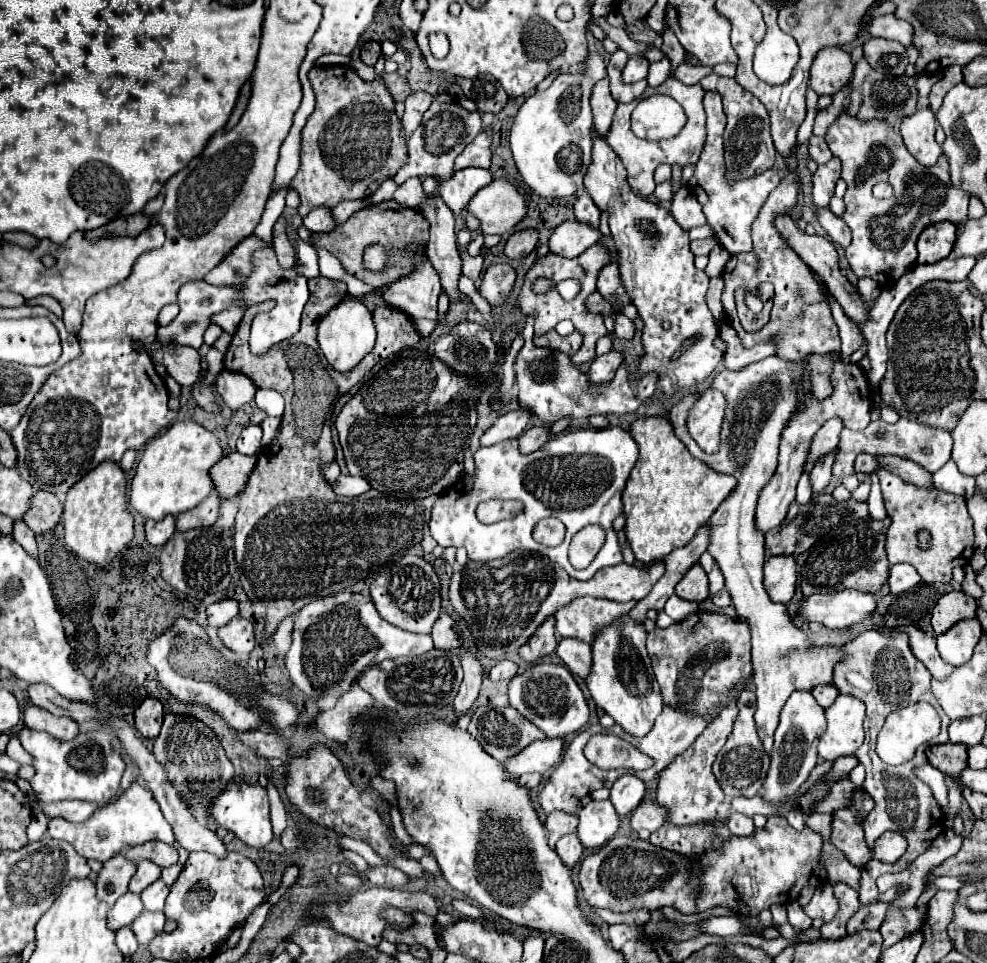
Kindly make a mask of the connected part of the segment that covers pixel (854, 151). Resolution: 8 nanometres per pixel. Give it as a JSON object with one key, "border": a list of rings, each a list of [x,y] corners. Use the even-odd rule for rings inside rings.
{"border":[[[844,105],[844,111],[826,133],[830,151],[842,161],[842,179],[848,183],[844,195],[846,213],[842,219],[852,229],[854,240],[845,249],[845,256],[856,277],[872,277],[886,287],[912,269],[918,257],[916,241],[928,225],[940,221],[962,225],[966,221],[970,193],[950,183],[948,159],[944,155],[936,165],[924,167],[910,155],[900,131],[890,127],[884,119],[862,121],[850,117],[846,109],[848,105]],[[910,177],[912,189],[908,189],[906,195],[906,181],[910,183]],[[878,181],[888,181],[894,189],[894,197],[874,199],[872,185]]]}

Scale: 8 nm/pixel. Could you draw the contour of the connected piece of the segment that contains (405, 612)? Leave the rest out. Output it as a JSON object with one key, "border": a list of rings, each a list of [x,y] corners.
{"border":[[[406,555],[384,569],[370,585],[372,601],[382,619],[410,633],[430,633],[440,615],[440,581],[430,563],[418,555]]]}

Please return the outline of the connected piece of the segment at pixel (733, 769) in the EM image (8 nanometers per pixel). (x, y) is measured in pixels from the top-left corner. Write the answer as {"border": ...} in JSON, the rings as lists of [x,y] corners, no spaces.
{"border":[[[742,691],[738,697],[738,717],[732,727],[732,733],[726,741],[726,745],[720,749],[714,761],[714,775],[724,789],[728,797],[754,797],[762,789],[762,781],[766,779],[768,765],[770,765],[770,755],[764,751],[762,741],[756,731],[756,721],[754,721],[754,711],[756,711],[756,695],[754,691]]]}

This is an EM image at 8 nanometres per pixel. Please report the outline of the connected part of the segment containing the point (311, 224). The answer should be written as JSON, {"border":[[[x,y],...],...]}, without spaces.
{"border":[[[314,209],[314,213],[308,213],[304,217],[304,227],[312,233],[328,233],[336,227],[330,209]]]}

